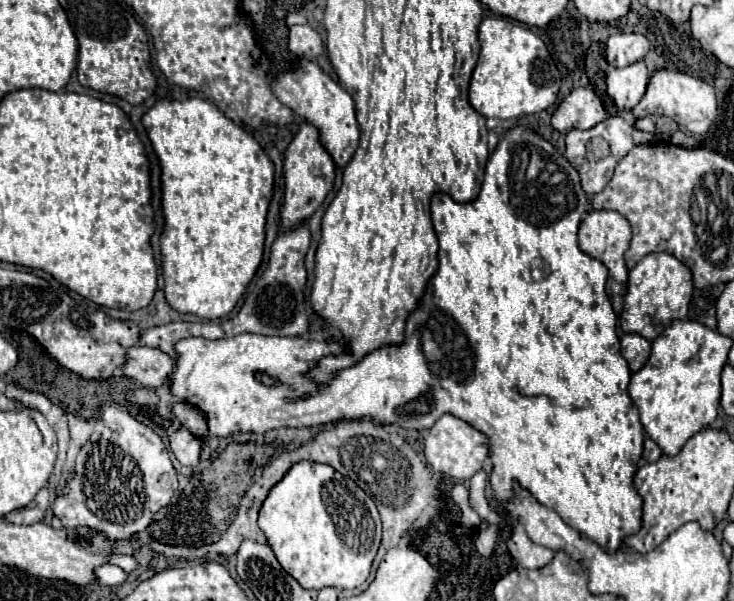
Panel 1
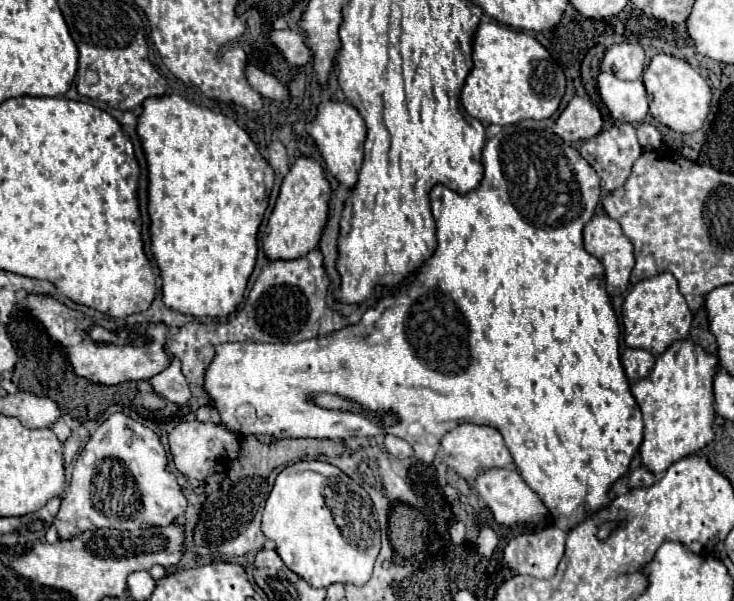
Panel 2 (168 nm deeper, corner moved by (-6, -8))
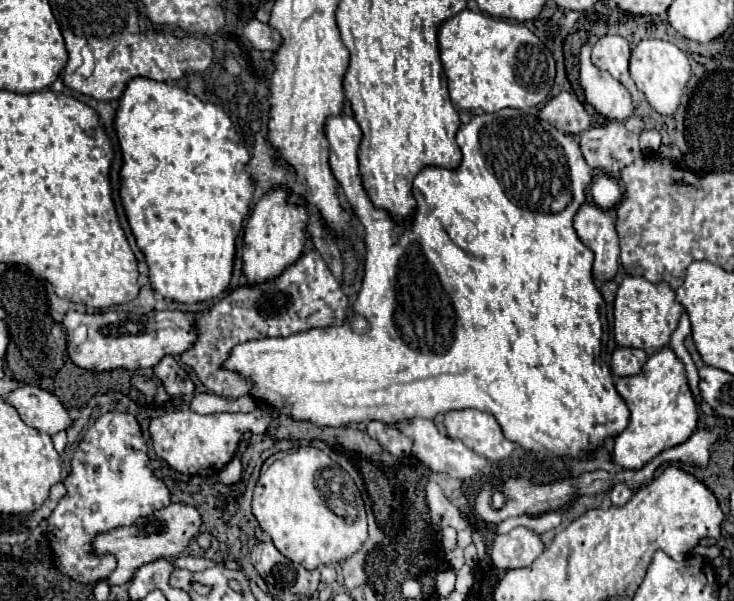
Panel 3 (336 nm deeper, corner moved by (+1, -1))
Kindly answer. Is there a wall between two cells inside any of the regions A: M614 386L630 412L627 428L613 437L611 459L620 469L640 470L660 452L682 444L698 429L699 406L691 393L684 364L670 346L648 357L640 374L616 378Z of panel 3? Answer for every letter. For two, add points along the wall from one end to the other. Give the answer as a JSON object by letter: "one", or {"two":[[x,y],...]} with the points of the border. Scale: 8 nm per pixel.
{"A":"one"}

